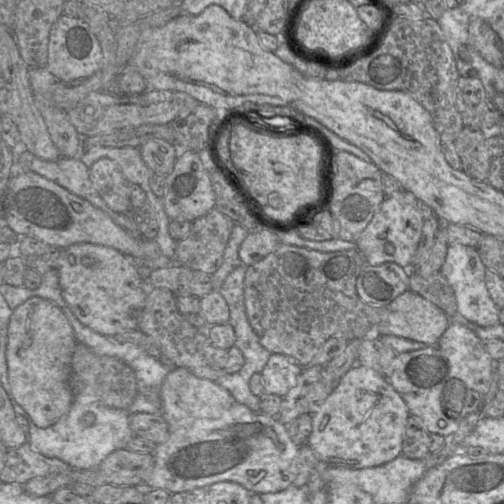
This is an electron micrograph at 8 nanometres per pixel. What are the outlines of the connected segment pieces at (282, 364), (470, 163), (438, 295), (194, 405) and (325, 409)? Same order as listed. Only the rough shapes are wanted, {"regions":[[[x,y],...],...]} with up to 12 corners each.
{"regions":[[[271,354],[260,373],[265,393],[283,398],[303,367]],[[464,126],[454,145],[462,170],[487,181],[492,158],[485,135]],[[410,269],[409,290],[448,316],[457,313],[454,291],[440,272]],[[171,368],[145,488],[292,485],[278,419]],[[356,365],[311,415],[324,466],[401,455],[409,416],[386,377]]]}

